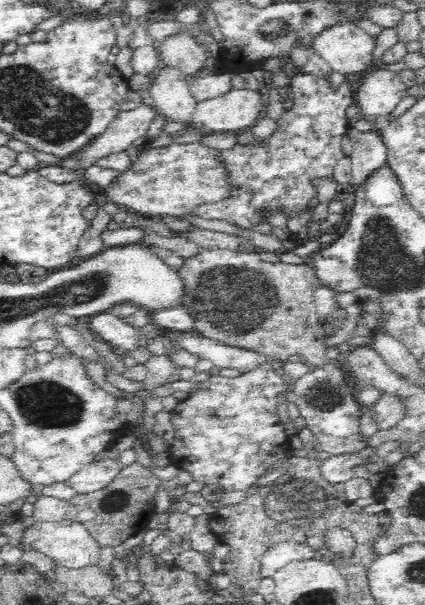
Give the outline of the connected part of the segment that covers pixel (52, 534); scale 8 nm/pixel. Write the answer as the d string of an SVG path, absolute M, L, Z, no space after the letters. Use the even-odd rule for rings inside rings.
M67 518L59 522L36 522L26 528L21 540L21 550L36 550L49 556L58 566L83 570L101 562L101 544L91 536L84 524Z

